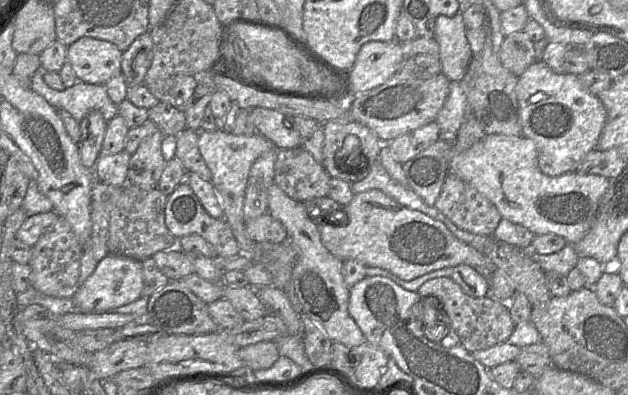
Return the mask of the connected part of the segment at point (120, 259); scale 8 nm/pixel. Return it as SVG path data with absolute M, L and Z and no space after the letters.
M109 252L98 263L95 271L79 286L72 299L80 313L106 313L139 299L143 286L142 261Z

